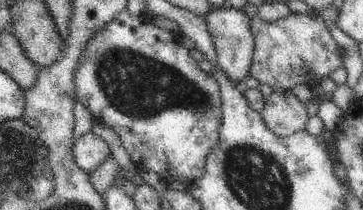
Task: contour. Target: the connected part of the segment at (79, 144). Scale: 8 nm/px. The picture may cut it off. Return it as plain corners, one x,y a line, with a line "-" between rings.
91,131
82,137
78,136
72,145
72,155
74,155
76,165
88,174
98,169
110,154
108,143

